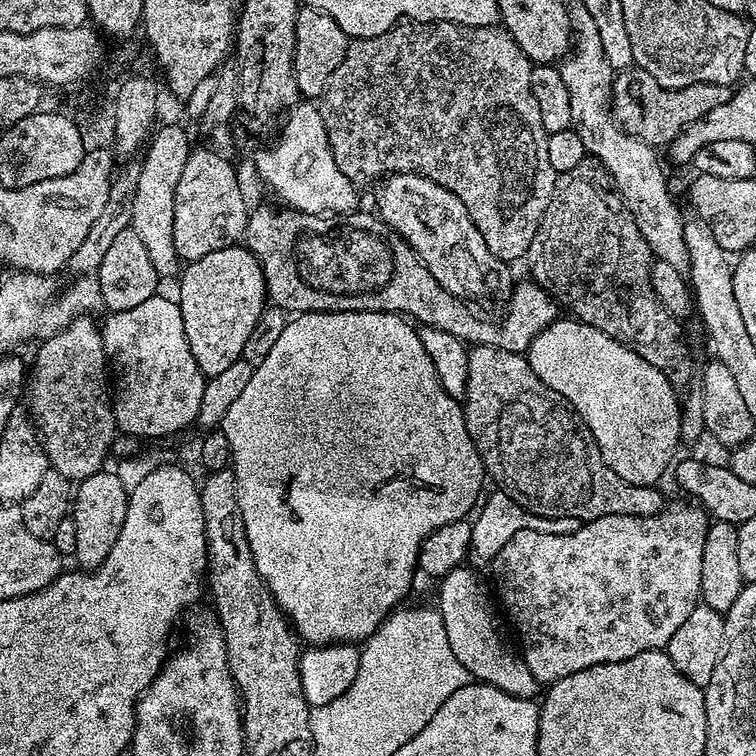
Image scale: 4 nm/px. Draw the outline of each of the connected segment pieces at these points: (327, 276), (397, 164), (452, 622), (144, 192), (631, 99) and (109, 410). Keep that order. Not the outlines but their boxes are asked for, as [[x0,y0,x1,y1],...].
[[246,204,558,354],[322,20,558,261],[438,567,542,700],[135,124,193,278],[612,66,733,146],[30,318,118,482]]

